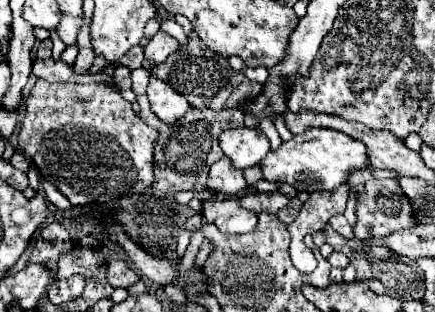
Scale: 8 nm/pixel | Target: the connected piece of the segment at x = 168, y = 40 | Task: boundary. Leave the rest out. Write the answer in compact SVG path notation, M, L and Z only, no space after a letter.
M157 31L157 35L149 41L149 45L143 49L145 59L151 63L161 63L169 53L173 53L173 47L179 47L177 39L167 35L165 31Z

